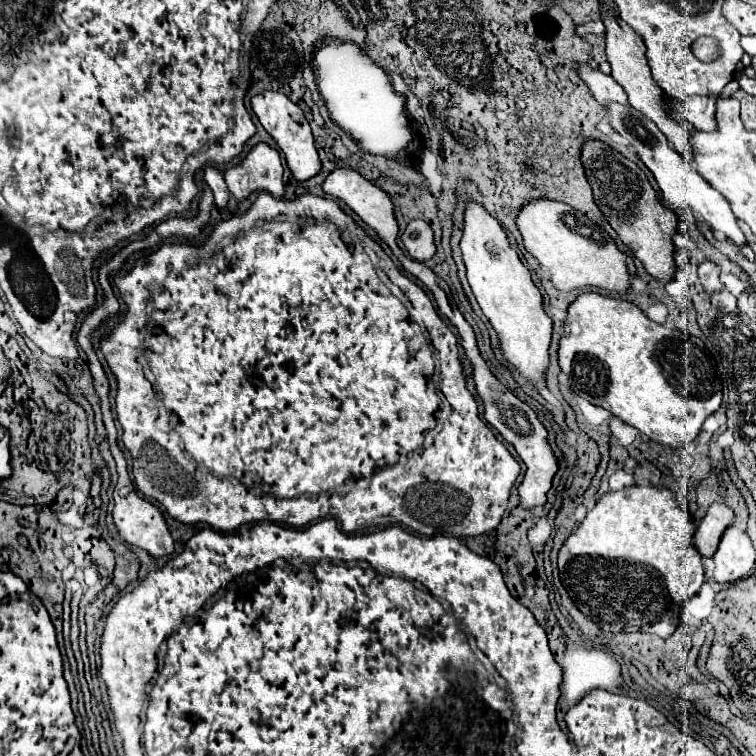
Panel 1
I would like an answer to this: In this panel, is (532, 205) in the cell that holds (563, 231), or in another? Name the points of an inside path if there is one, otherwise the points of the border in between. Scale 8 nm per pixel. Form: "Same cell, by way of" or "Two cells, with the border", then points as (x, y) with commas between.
Same cell, by way of (544, 224)

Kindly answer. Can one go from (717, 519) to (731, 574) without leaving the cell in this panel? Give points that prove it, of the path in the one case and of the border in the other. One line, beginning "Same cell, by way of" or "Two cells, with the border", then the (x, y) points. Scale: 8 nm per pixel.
Two cells, with the border (712, 557), (714, 556), (714, 553), (717, 551), (719, 540), (722, 539), (723, 532), (726, 531), (726, 529), (730, 527), (731, 524), (734, 523)

